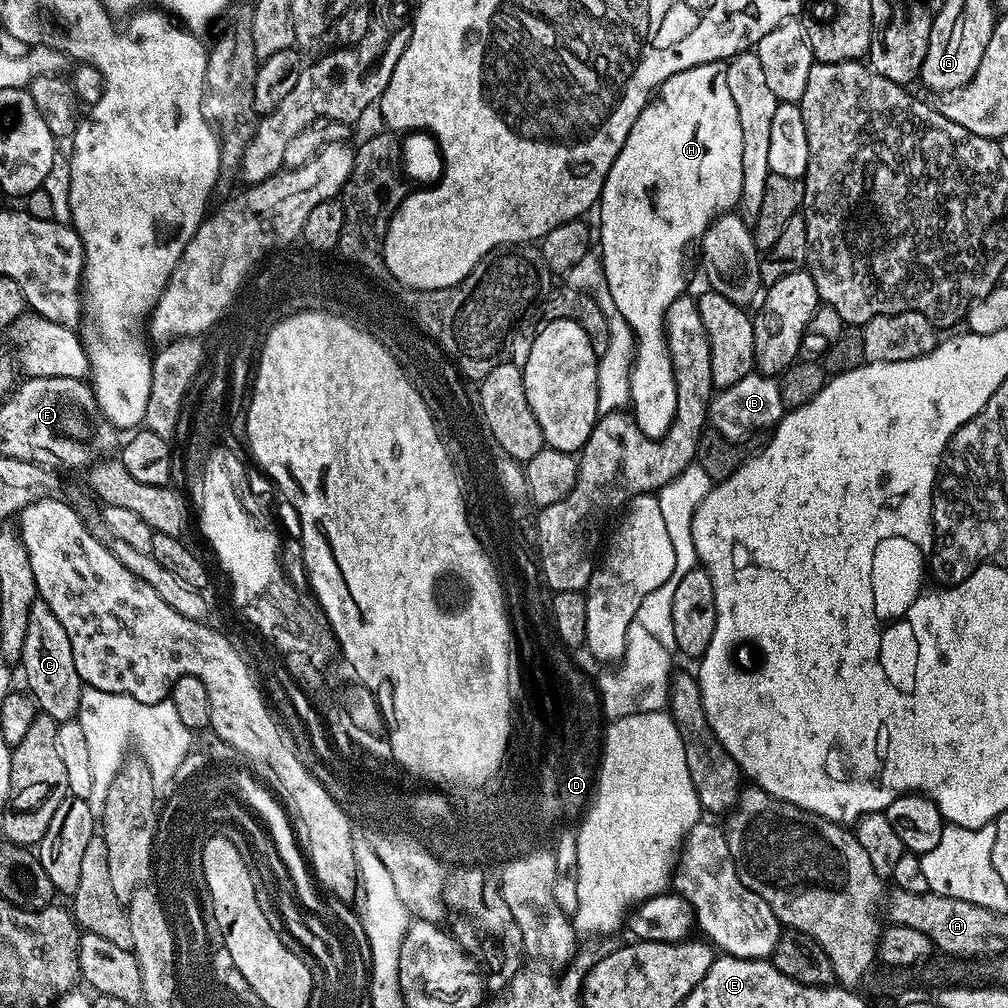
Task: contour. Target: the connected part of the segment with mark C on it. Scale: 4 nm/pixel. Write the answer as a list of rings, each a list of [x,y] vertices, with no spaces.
[[[37,598],[30,608],[30,622],[26,626],[26,642],[19,663],[24,664],[27,691],[43,715],[58,722],[77,719],[80,695],[85,685],[74,666],[74,650],[70,650],[70,638],[66,630],[62,630],[62,622],[54,618],[54,610],[50,610],[45,600]]]

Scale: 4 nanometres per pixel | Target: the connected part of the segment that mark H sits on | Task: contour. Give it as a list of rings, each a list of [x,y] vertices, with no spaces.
[[[723,63],[699,64],[693,68],[687,68],[676,72],[666,83],[661,84],[658,91],[645,103],[642,114],[630,126],[630,134],[618,154],[614,158],[612,168],[604,179],[604,191],[600,193],[598,209],[600,208],[600,220],[604,223],[604,233],[600,236],[598,251],[604,261],[604,273],[606,282],[610,286],[610,296],[614,298],[614,304],[618,306],[618,312],[626,318],[636,337],[636,358],[632,362],[632,377],[630,378],[630,410],[636,424],[644,434],[652,440],[660,440],[670,430],[674,422],[674,414],[678,406],[678,394],[676,393],[676,379],[672,369],[672,359],[668,349],[668,340],[664,336],[664,315],[674,302],[674,298],[685,295],[684,288],[684,255],[688,247],[701,241],[705,230],[712,221],[723,215],[731,213],[739,205],[742,194],[742,125],[738,122],[738,109],[734,106],[734,97],[730,95],[730,85],[726,82],[726,67]]]

